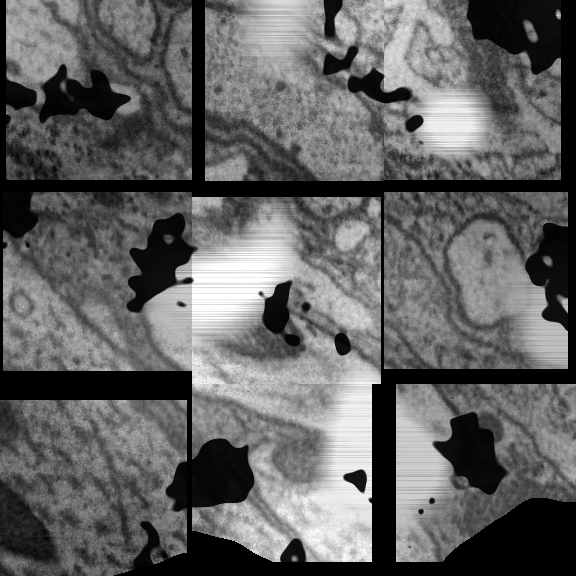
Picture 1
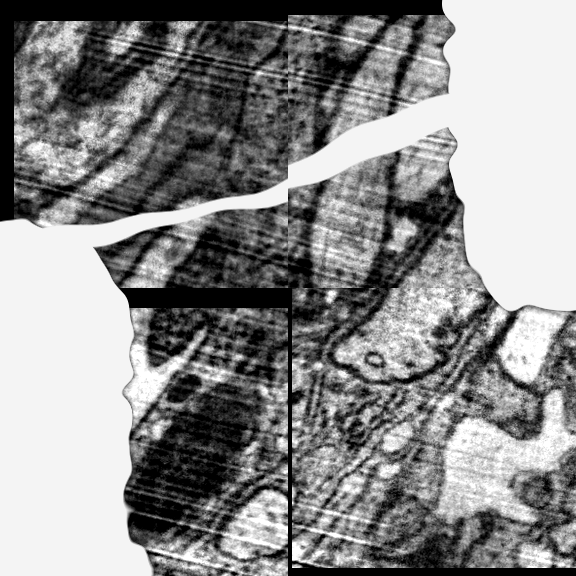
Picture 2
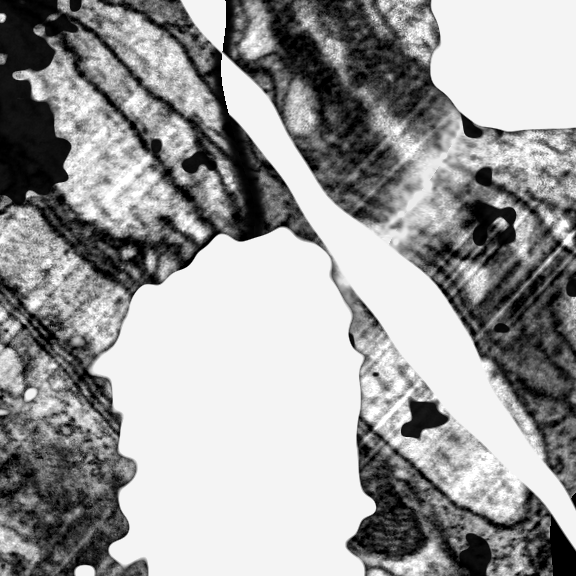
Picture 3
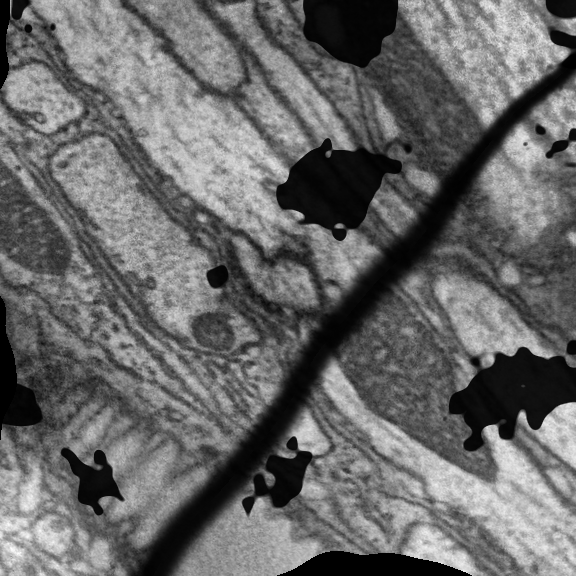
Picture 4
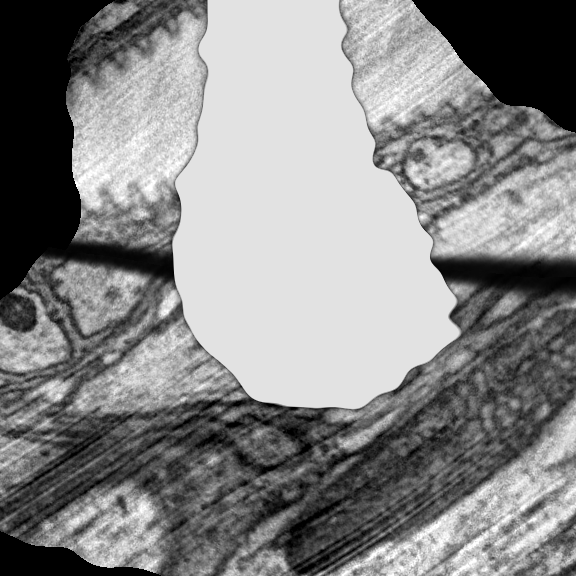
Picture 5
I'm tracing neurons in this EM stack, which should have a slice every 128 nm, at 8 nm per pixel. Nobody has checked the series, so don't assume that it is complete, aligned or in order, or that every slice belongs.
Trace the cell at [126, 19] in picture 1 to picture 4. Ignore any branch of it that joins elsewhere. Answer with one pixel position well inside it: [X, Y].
[32, 88]

